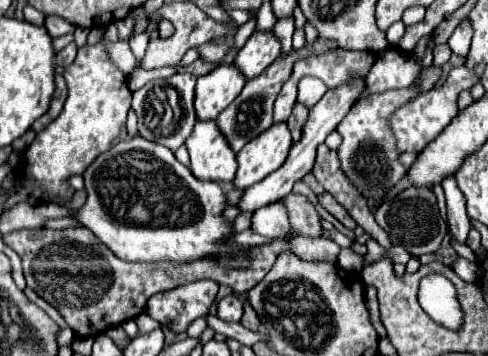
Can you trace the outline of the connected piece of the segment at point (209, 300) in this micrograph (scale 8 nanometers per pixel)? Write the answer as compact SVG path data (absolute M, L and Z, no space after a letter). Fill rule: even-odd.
M196 281L184 285L182 289L172 289L170 293L158 293L150 297L146 313L162 327L172 329L174 333L182 333L196 317L208 313L216 299L216 291L218 283Z

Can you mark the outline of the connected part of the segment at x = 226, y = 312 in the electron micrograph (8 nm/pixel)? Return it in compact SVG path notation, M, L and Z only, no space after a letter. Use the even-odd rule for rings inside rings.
M228 295L218 301L218 317L224 321L240 321L242 317L242 303L236 295Z

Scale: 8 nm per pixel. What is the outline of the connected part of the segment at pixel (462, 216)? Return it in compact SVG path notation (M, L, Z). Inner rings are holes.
M454 175L442 179L442 189L446 193L446 203L448 203L448 223L452 229L452 235L460 241L466 243L468 231L472 229L470 225L470 217L466 213L466 199L462 195L462 191L458 189L458 183L454 179Z

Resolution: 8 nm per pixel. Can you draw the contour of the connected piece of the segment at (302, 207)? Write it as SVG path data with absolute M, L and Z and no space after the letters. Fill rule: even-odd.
M290 193L284 199L284 205L288 207L288 215L290 215L290 223L292 229L298 235L306 235L306 237L320 237L320 215L316 213L314 205L298 193Z

